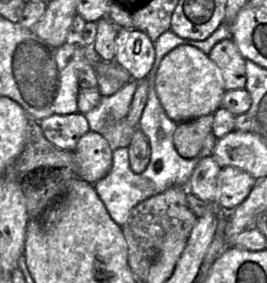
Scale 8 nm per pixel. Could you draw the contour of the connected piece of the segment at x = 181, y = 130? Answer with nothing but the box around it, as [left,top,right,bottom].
[173,114,214,159]

